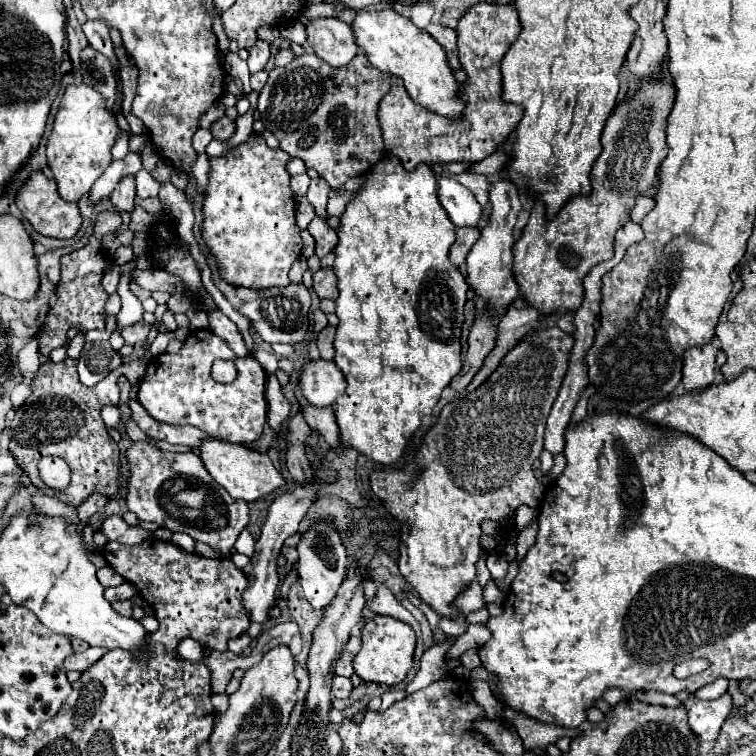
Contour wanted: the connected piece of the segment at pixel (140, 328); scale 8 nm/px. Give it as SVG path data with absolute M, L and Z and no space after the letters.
M137 322L137 324L133 324L133 326L123 328L123 330L121 330L121 336L125 338L125 344L131 344L131 346L143 344L143 342L147 340L149 328L151 328L151 326L149 326L147 322Z

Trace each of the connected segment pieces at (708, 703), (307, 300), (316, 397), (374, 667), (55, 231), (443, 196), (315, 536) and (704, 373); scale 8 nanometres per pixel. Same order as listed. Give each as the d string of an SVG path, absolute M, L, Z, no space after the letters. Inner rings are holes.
M725 692L717 700L689 698L687 702L679 702L677 700L677 706L679 704L683 704L687 708L687 712L689 712L689 726L693 728L693 732L697 734L701 744L715 742L723 722L733 712L733 700L731 700L729 692Z
M289 284L285 288L267 288L263 290L263 296L245 302L239 312L251 320L251 326L257 330L257 334L269 342L269 344L299 344L309 336L309 306L311 306L311 294L303 284Z
M309 362L301 370L301 388L313 406L331 406L345 390L345 376L335 362Z
M377 616L375 620L367 622L361 630L363 646L355 656L355 674L365 682L375 682L383 686L397 686L405 682L409 668L413 666L413 652L415 652L415 632L407 624L399 620Z
M33 172L27 184L17 192L17 208L31 222L35 232L45 234L49 238L73 238L83 224L79 206L61 200L57 192L57 182L53 178L47 178L43 172Z
M439 178L439 202L447 210L449 220L459 228L475 228L481 220L483 208L479 206L471 190L467 190L453 178Z
M317 520L313 522L311 530L303 534L303 540L297 544L297 550L299 550L297 572L299 572L305 598L315 610L323 610L331 604L339 586L347 578L347 552L345 552L345 546L341 544L339 532L331 526L331 522Z
M713 342L685 350L681 374L683 374L683 382L685 382L687 392L699 390L701 386L707 388L715 380L715 356L717 356L717 352L719 350L713 346Z

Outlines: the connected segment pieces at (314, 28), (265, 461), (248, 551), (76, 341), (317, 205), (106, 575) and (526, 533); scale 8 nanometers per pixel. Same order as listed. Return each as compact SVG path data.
M315 18L305 26L307 44L329 66L345 66L357 54L353 30L339 18Z
M207 440L205 444L201 444L201 460L203 460L205 468L209 470L209 474L213 476L213 480L219 486L223 486L235 500L253 502L253 500L259 500L259 498L271 494L273 490L285 486L285 480L283 480L281 472L273 466L271 458L267 454L251 450L243 444Z
M245 528L243 532L241 532L241 536L237 538L237 542L235 542L235 548L237 548L237 552L241 552L241 554L245 554L245 556L253 556L253 548L255 548L255 540L253 540L253 536L249 534L249 530Z
M79 332L77 338L73 338L73 342L67 346L67 355L70 358L79 359L79 354L83 350L83 344L85 344L85 332Z
M315 178L311 182L311 186L309 186L309 192L307 192L307 198L309 198L309 202L315 208L315 214L321 216L321 218L327 218L325 206L327 206L327 194L329 194L329 190L331 190L331 186L323 178Z
M103 566L101 570L97 570L97 578L99 578L99 582L103 586L119 586L119 584L123 584L123 578L109 566Z
M536 518L530 525L519 532L516 541L517 555L515 560L518 562L523 560L529 548L531 548L531 546L535 543L538 530L539 526Z

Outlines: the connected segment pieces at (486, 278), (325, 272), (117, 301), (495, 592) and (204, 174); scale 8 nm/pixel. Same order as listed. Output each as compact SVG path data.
M499 178L489 184L489 204L491 214L487 216L489 222L481 228L479 240L473 244L469 256L467 256L467 284L475 290L477 296L489 304L489 312L493 316L501 316L501 308L507 308L515 302L519 294L519 286L515 282L513 274L513 228L517 222L517 214L521 212L521 200L517 186L509 178Z
M321 268L313 274L313 290L319 298L335 300L337 298L337 278L333 268Z
M113 292L113 294L109 294L109 298L107 298L107 306L109 306L109 310L105 310L105 318L109 318L109 316L117 316L119 314L119 310L121 310L121 298L119 298L119 294L117 292Z
M489 580L489 582L485 584L485 588L483 588L483 598L485 598L487 604L491 604L491 602L503 602L505 594L497 588L495 580Z
M205 152L197 154L197 162L193 164L193 176L199 184L199 190L205 190L207 188L207 182L209 182L209 172L211 172L211 166L209 166L209 156Z

